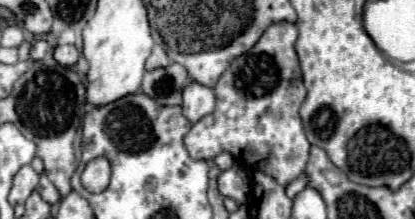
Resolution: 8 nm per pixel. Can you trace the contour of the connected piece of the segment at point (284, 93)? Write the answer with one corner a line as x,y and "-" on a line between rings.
271,24
249,52
231,62
213,88
217,98
215,112
195,122
185,136
191,158
213,160
221,152
229,152
241,166
261,170
281,186
287,186
305,170
311,144
305,138
299,116
299,106
307,92
293,48
295,40
295,24

